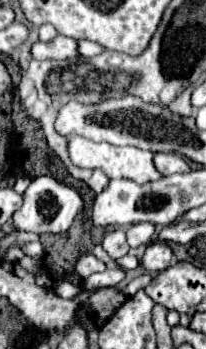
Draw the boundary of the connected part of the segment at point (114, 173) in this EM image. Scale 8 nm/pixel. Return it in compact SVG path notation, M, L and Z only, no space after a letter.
M67 137L69 139L69 155L77 167L83 169L103 169L109 179L133 179L137 183L151 183L159 181L163 175L153 165L153 153L139 149L139 147L115 147L109 143L95 143L85 137Z

